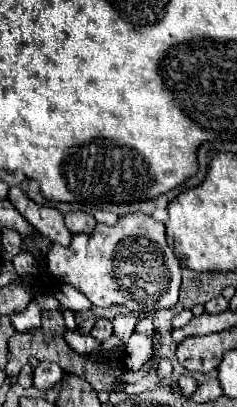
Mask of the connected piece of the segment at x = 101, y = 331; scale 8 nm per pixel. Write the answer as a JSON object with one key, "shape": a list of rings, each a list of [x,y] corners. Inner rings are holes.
{"shape":[[[99,318],[89,334],[91,334],[97,342],[103,342],[103,340],[107,340],[107,338],[113,334],[113,326],[111,326],[111,322],[109,322],[107,318]]]}

